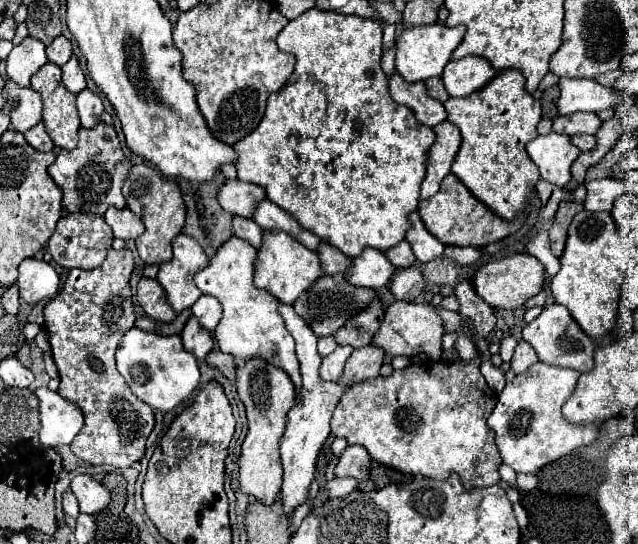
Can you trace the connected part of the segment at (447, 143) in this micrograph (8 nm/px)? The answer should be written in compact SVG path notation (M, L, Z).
M450 121L436 125L434 133L436 133L436 141L428 153L426 179L422 183L422 199L428 199L428 197L438 193L442 179L450 173L450 167L458 155L460 141L462 141L458 127Z

